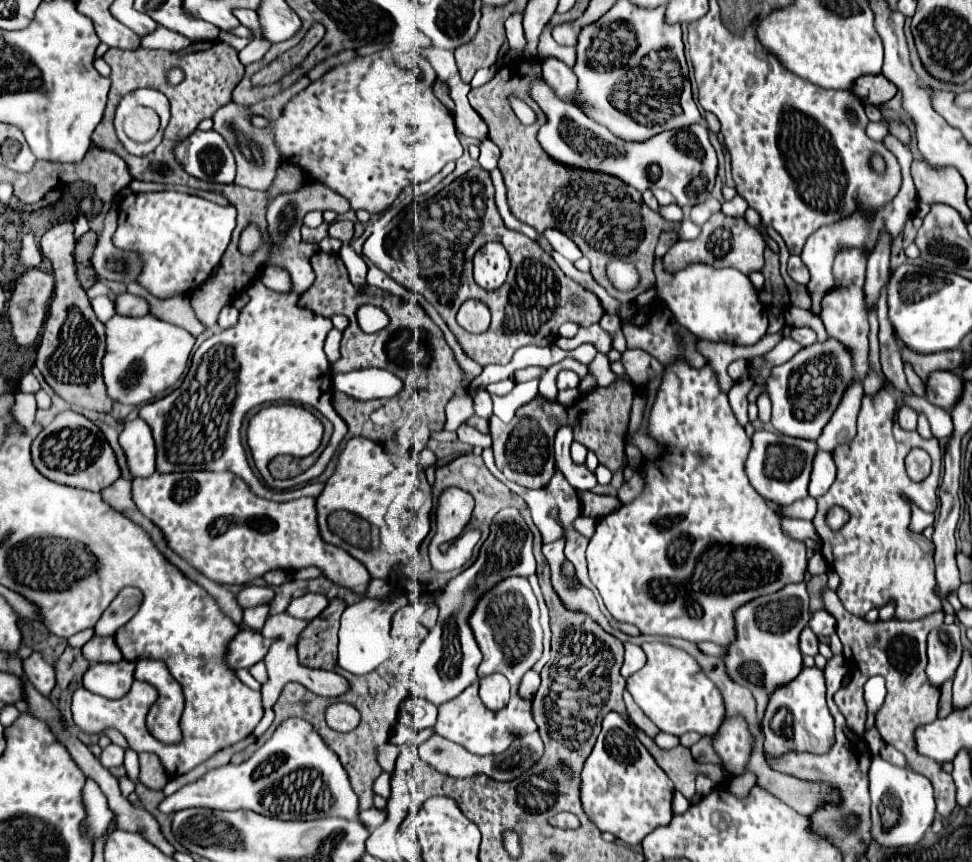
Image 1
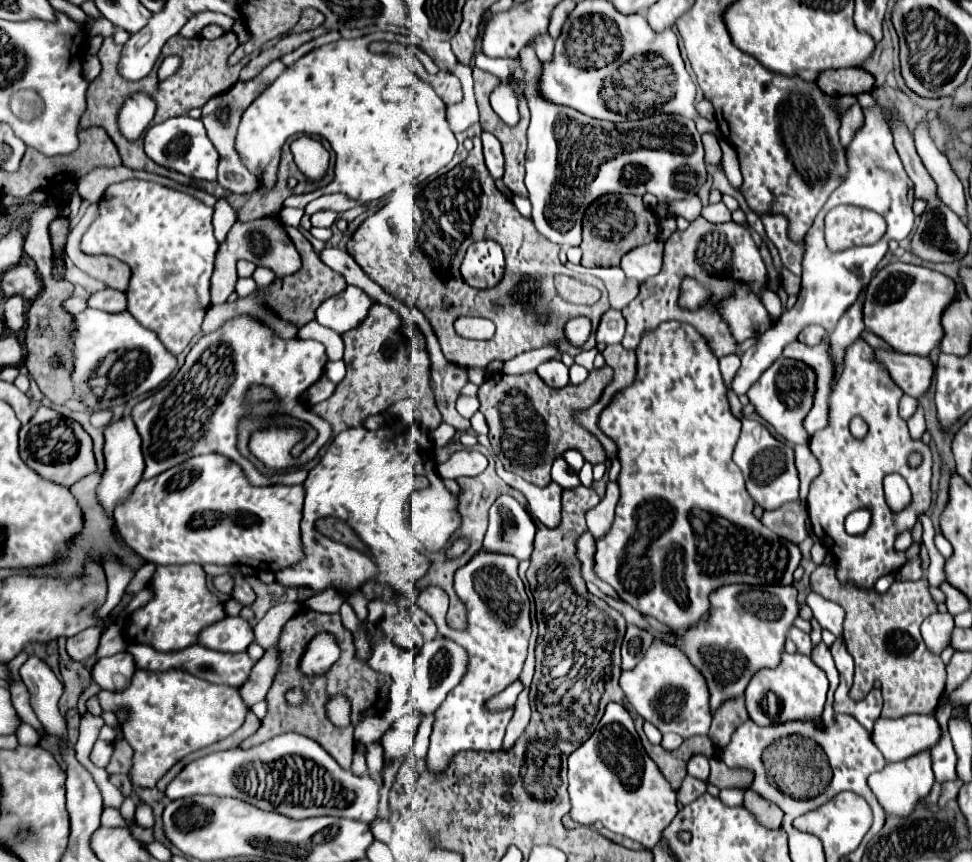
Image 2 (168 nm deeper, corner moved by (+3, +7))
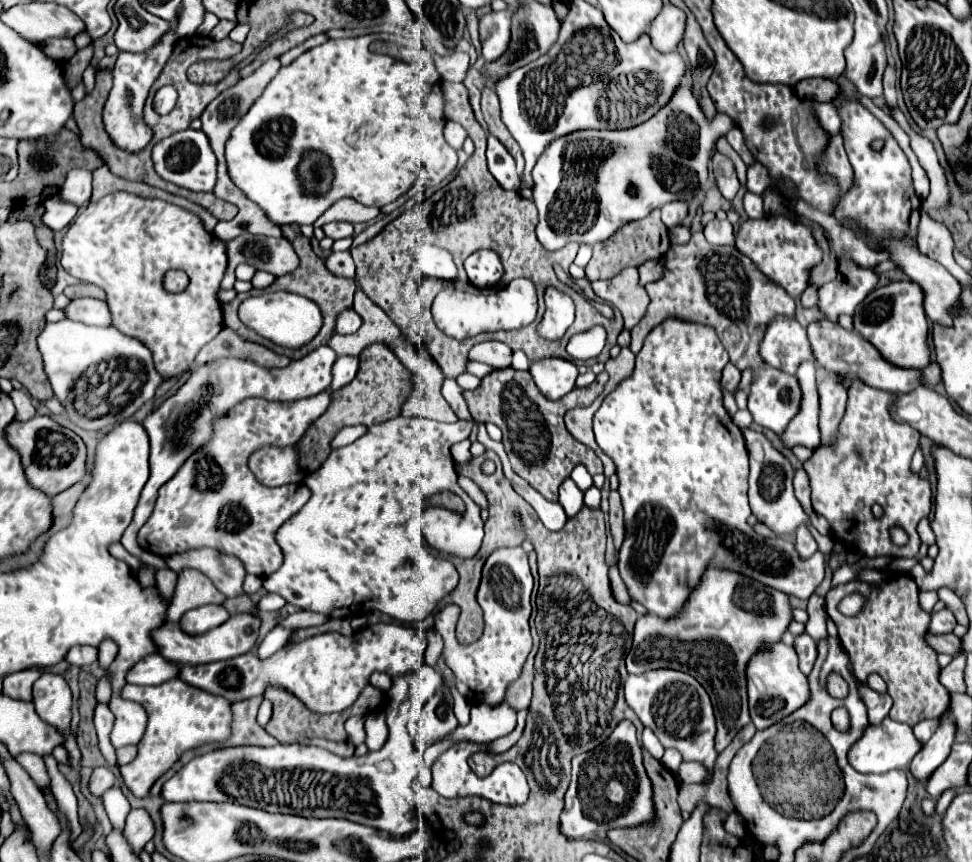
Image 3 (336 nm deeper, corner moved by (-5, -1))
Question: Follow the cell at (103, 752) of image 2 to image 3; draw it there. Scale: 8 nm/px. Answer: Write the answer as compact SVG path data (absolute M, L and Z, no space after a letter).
M98 766L98 768L92 772L92 778L90 778L88 788L90 788L92 794L102 796L102 794L114 784L114 780L116 780L116 776L110 772L110 768L106 768L106 766Z

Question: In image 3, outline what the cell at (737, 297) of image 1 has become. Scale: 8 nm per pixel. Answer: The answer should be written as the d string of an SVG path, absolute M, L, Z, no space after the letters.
M776 316L776 320L768 322L760 342L760 356L772 368L796 374L802 360L812 360L806 328L802 328L796 318Z

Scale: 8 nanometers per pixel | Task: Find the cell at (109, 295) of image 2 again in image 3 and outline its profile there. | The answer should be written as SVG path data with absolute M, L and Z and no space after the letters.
M76 298L66 308L70 320L78 320L90 326L110 326L112 314L108 312L108 302L98 298Z

